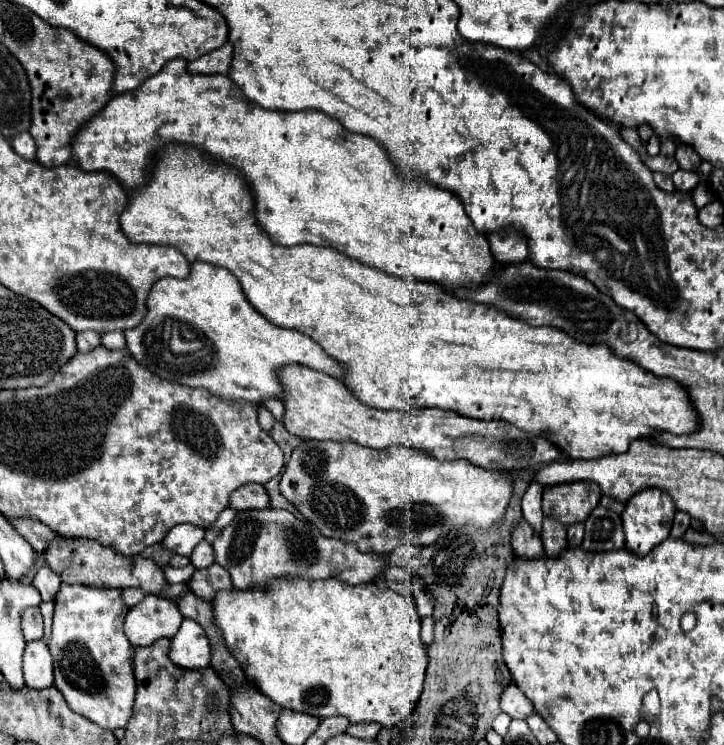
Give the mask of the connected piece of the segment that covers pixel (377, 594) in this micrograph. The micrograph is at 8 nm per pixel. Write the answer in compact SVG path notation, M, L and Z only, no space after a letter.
M280 579L272 581L268 591L230 591L230 593L218 593L212 605L215 623L222 627L226 645L230 653L236 657L236 661L242 665L244 673L248 679L254 681L254 685L268 695L274 703L278 703L284 709L300 711L306 715L314 715L318 719L326 719L332 715L342 715L348 717L350 723L378 723L380 727L396 727L402 723L416 707L420 693L422 693L422 683L426 677L426 667L428 667L428 655L426 655L426 645L420 639L420 615L416 615L414 601L394 593L386 585L346 585L340 583L338 579L328 579L328 581L306 581L306 579Z

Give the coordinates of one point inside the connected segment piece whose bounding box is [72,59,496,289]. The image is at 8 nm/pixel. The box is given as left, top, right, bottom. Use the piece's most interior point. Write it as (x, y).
(313, 182)

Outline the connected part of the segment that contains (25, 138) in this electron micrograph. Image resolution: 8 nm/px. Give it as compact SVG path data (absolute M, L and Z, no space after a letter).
M24 131L24 133L16 135L12 141L12 147L22 159L36 159L36 143L34 143L30 133Z

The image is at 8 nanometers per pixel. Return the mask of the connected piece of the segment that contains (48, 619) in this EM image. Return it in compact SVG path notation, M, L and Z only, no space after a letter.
M52 601L42 603L40 609L42 609L42 617L44 617L44 639L48 639L52 633L52 609L54 609L54 605L52 605Z

